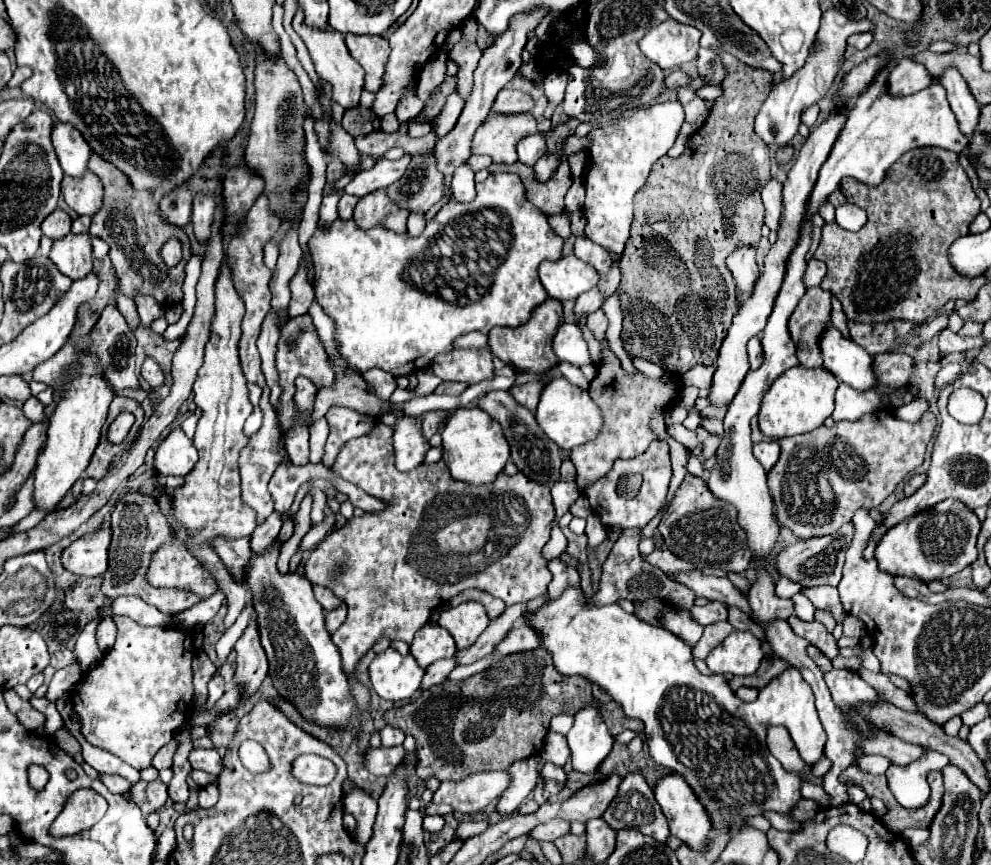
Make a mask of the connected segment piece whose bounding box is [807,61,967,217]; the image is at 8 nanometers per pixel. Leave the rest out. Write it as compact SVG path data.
M893 61L877 75L875 83L861 93L855 107L849 111L845 127L841 129L827 161L819 171L819 179L815 189L809 197L807 215L815 215L819 205L827 201L827 195L839 187L843 177L855 177L865 185L877 187L883 179L887 169L901 159L909 149L917 147L941 147L961 153L967 147L967 139L959 129L957 119L947 101L946 90L940 83L935 83L915 95L891 97L887 93L887 75L893 69Z

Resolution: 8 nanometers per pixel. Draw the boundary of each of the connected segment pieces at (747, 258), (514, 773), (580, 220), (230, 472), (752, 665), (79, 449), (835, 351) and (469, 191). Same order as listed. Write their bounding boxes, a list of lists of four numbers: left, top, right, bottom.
[[727,247,759,299],[497,755,541,815],[570,211,586,237],[173,263,257,543],[707,631,763,675],[33,341,115,513],[819,327,875,391],[451,163,475,201]]

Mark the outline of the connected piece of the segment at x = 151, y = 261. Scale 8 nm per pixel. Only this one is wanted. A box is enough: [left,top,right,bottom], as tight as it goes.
[87,151,191,307]

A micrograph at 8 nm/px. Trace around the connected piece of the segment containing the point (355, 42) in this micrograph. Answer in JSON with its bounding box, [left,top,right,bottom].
[345,37,389,93]

